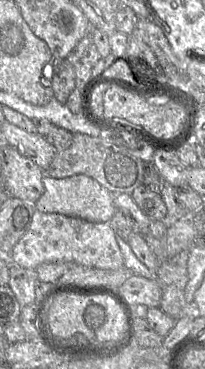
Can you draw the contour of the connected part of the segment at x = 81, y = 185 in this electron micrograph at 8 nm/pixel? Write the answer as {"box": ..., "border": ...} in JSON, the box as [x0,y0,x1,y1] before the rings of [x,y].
{"box":[35,174,116,223],"border":[[[45,174],[42,182],[44,192],[35,202],[36,211],[59,213],[65,216],[99,223],[109,222],[116,213],[116,208],[113,203],[113,193],[88,176],[79,174],[56,179]]]}

